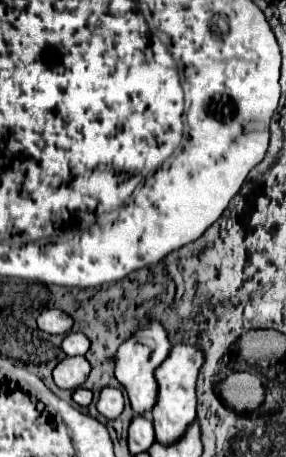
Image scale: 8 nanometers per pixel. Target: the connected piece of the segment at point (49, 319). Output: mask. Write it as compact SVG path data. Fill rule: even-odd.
M44 310L38 318L38 328L48 334L66 334L72 328L72 318L62 310Z

